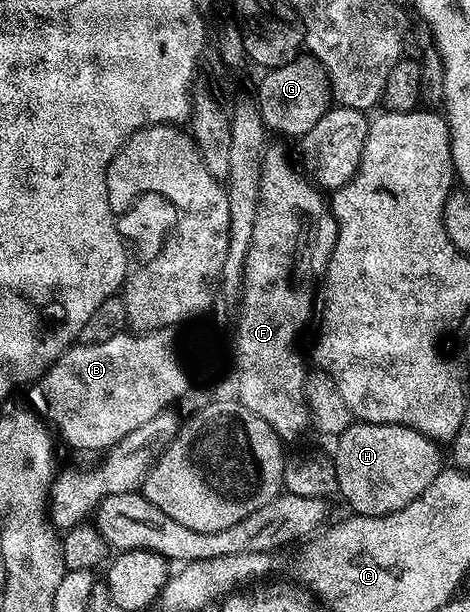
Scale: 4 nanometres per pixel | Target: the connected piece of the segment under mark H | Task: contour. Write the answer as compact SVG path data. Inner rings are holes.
M355 423L337 434L338 446L332 452L332 460L336 467L338 480L338 493L348 504L353 512L360 517L383 517L392 511L400 511L412 503L412 499L419 497L436 479L436 475L444 468L439 442L433 437L425 437L420 431L410 429L407 425L368 425Z

